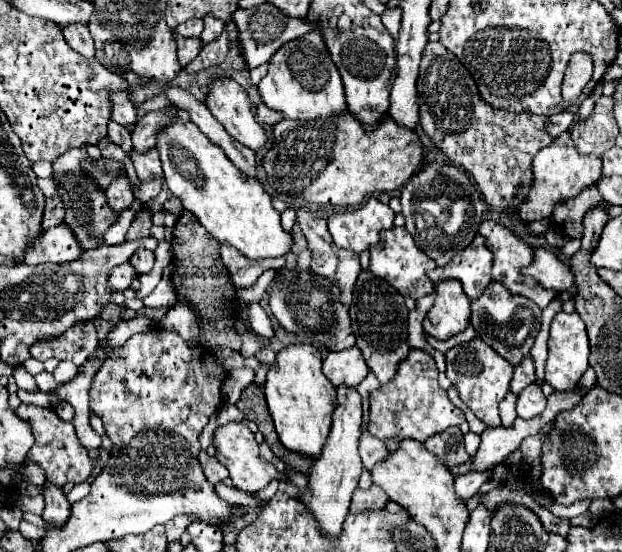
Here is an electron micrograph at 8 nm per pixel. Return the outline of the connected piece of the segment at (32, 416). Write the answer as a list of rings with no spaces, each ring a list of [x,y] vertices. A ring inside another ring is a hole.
[[[19,405],[17,417],[23,419],[25,423],[29,423],[33,429],[35,442],[27,459],[45,471],[45,479],[49,483],[63,487],[65,483],[81,483],[91,475],[93,461],[89,459],[87,449],[77,439],[73,423],[61,421],[53,409],[39,407],[39,405]]]

